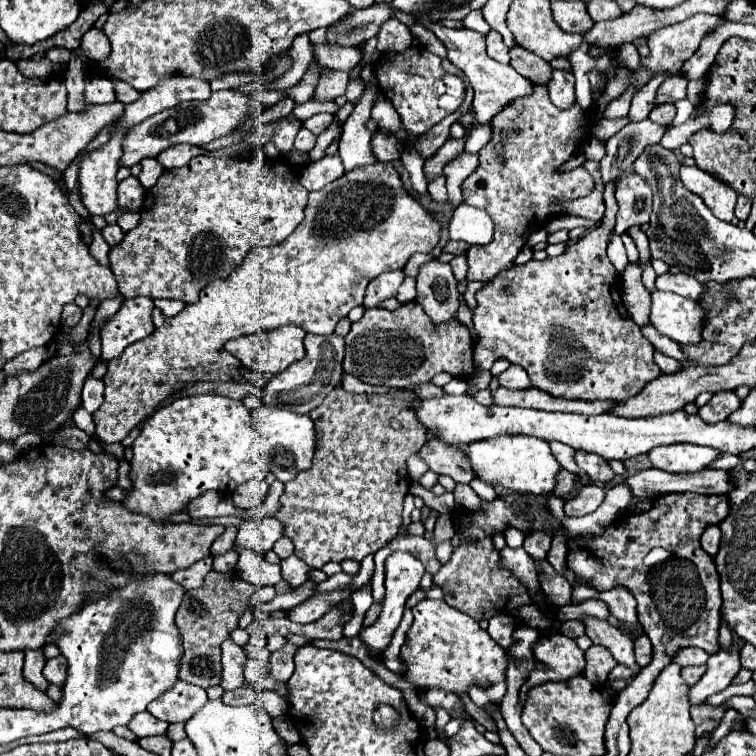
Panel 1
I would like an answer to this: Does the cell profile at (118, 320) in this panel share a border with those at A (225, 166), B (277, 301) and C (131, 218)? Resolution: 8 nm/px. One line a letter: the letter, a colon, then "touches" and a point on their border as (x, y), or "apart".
A: touches (139, 295)
B: touches (138, 339)
C: apart

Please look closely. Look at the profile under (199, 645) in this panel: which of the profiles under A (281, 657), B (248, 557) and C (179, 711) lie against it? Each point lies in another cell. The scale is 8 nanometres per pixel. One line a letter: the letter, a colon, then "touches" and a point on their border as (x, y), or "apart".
A: apart
B: touches (245, 579)
C: touches (192, 683)

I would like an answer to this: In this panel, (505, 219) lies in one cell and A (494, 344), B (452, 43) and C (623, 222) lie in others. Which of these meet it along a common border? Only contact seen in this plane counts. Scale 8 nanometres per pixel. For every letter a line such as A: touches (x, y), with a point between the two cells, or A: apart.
A: touches (499, 272)
B: touches (511, 101)
C: apart

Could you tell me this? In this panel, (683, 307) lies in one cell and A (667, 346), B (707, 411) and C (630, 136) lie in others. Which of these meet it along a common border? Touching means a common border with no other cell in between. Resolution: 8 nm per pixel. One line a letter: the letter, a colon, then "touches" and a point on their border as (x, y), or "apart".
A: touches (662, 333)
B: apart
C: apart

